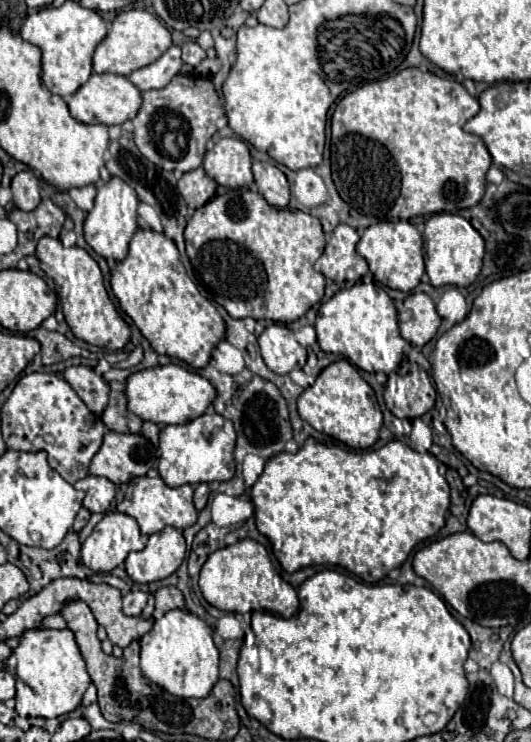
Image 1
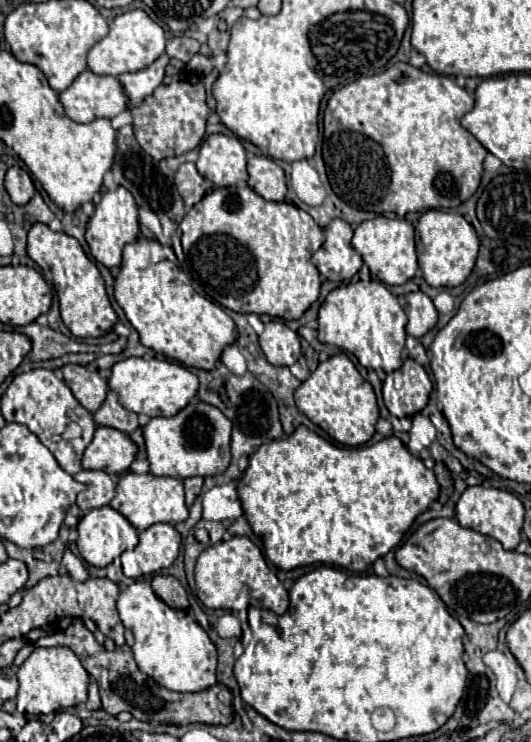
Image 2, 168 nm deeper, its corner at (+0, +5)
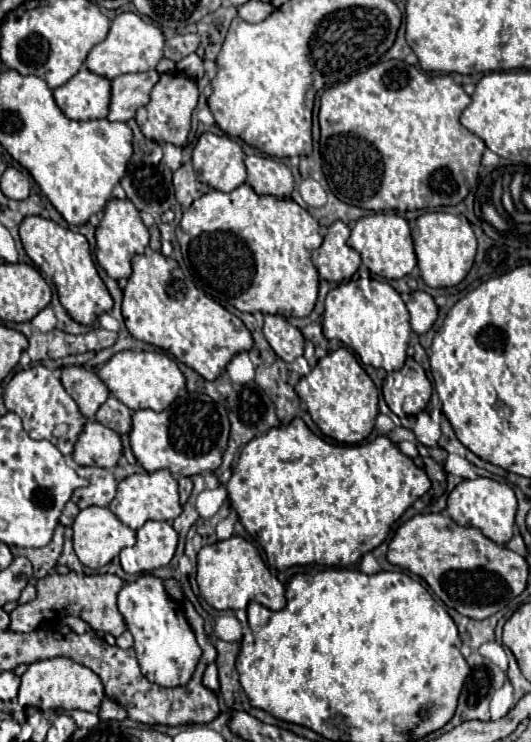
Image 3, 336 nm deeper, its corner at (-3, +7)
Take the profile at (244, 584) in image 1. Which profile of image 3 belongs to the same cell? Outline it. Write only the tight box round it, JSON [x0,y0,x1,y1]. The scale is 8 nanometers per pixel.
[198,536,286,610]

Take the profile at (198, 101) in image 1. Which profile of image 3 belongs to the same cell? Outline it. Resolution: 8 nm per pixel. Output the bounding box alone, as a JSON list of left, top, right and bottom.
[136,72,198,146]

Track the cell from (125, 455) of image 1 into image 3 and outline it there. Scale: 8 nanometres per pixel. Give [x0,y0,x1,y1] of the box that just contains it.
[72,422,122,468]

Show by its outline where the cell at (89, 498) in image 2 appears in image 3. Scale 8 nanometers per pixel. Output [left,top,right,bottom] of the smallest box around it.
[72,468,118,508]

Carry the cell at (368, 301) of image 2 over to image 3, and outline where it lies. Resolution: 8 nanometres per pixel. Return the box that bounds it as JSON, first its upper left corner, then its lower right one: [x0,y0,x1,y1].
[322,278,412,372]

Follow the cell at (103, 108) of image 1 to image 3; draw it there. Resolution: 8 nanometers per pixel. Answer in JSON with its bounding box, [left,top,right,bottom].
[54,66,112,120]

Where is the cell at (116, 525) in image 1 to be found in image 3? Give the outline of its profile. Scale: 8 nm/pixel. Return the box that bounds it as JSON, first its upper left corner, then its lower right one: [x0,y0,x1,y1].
[72,506,136,568]

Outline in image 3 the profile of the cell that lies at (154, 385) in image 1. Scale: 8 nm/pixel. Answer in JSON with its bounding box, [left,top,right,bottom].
[98,352,186,412]

